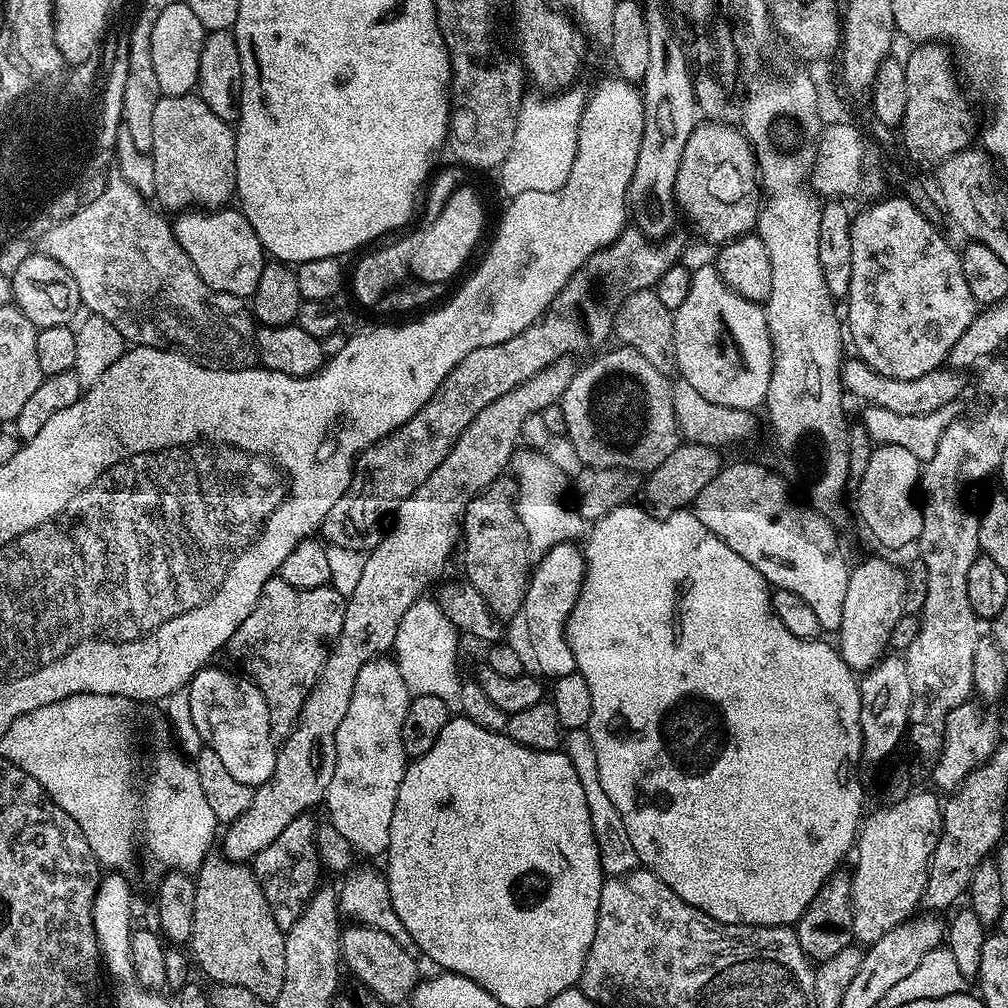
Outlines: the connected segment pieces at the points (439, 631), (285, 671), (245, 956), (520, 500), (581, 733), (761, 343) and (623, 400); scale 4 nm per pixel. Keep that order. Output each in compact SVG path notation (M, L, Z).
M421 598L402 614L402 622L398 622L398 634L392 643L394 659L402 674L402 682L406 682L409 697L429 696L442 698L446 702L449 713L460 712L460 685L462 677L456 673L456 655L460 652L461 633L442 614L439 603L435 599Z
M281 578L262 586L254 610L228 639L226 652L241 664L243 675L256 684L269 706L273 741L283 742L300 717L302 706L320 677L330 646L342 630L346 598L334 587L300 589Z
M209 854L195 873L194 879L194 930L190 941L194 960L196 955L201 970L210 979L216 980L217 985L242 986L245 990L250 990L250 994L258 994L258 998L265 1002L275 1002L278 994L282 994L282 978L286 974L285 933L278 922L274 922L274 914L270 914L262 886L251 867L244 862L229 860L223 854Z
M517 449L510 468L517 482L517 508L526 526L528 546L533 553L543 554L560 543L576 542L580 535L580 539L585 535L586 521L575 507L564 502L566 490L570 488L569 479L550 462L545 453Z
M583 727L576 728L569 736L567 733L563 737L562 748L563 751L568 753L574 770L578 770L578 782L582 782L582 790L586 790L586 806L590 810L590 826L594 830L594 838L600 855L600 865L605 877L625 876L627 872L633 872L635 868L641 867L638 850L634 850L634 846L630 842L630 834L626 834L626 822L622 822L622 814L618 814L614 802L610 802L610 798L606 798L606 790L602 790L602 782L598 778L598 758L594 754L594 742L590 738L590 734Z
M711 263L698 267L692 274L690 294L686 294L686 302L678 306L672 321L672 346L674 364L680 367L679 375L702 398L727 408L746 408L756 410L767 401L770 390L770 374L772 373L772 343L768 329L768 314L761 305L752 300L742 298L722 282L718 270Z
M616 346L613 352L601 351L600 357L597 360L589 362L585 368L581 367L577 371L576 376L570 382L570 386L566 386L562 399L559 401L559 408L564 411L564 421L566 422L566 437L574 444L574 448L578 452L578 458L581 459L583 467L586 468L622 468L626 472L635 472L637 474L647 474L653 472L658 466L662 466L662 462L666 462L666 458L670 458L670 454L674 454L674 450L680 443L682 437L680 427L676 424L674 418L674 402L672 401L672 385L669 377L664 377L665 374L661 369L658 369L651 364L635 348L627 346Z

